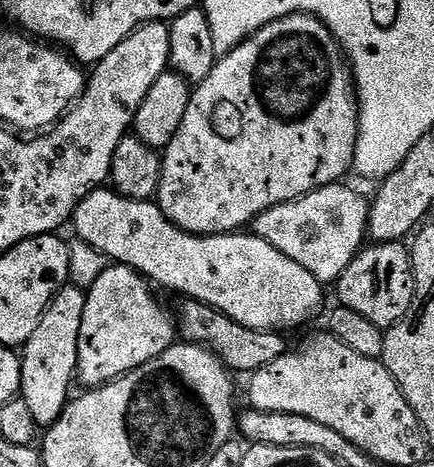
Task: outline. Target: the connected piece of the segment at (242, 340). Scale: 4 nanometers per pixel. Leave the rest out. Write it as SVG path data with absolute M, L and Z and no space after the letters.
M188 301L183 304L184 312L178 315L178 331L189 343L199 343L213 351L224 360L224 366L234 373L245 371L251 373L270 365L270 361L278 361L285 351L289 350L285 336L279 331L255 331L238 325L230 317L223 315L205 303Z

